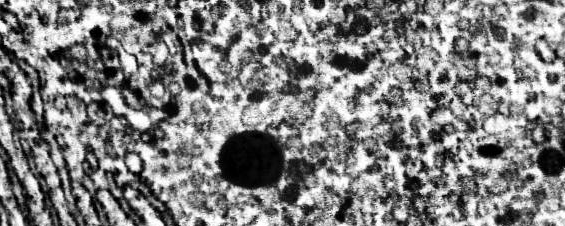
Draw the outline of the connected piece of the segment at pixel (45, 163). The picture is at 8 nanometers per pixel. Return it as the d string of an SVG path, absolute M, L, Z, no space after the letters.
M37 142L30 144L30 147L37 172L42 172L42 167L55 167L48 150L40 147Z

